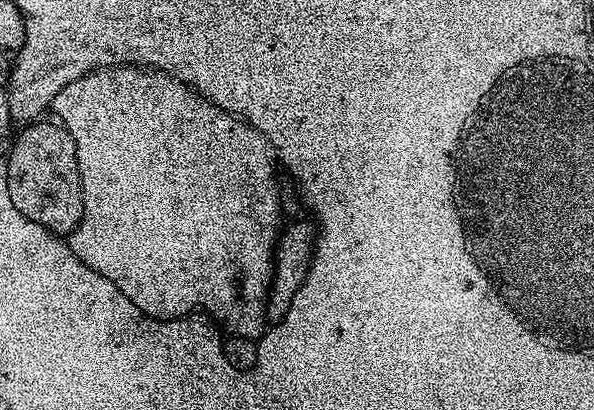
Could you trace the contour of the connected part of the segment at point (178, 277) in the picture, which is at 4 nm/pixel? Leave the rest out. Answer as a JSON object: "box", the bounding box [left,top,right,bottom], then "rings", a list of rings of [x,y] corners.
{"box":[50,65,281,339],"rings":[[[113,65],[82,74],[73,80],[73,84],[65,84],[65,88],[57,92],[51,102],[50,113],[56,114],[54,117],[58,125],[64,126],[69,136],[73,136],[73,144],[77,148],[77,164],[83,185],[83,218],[69,235],[69,245],[77,260],[93,268],[93,272],[105,276],[105,280],[117,284],[117,288],[125,292],[125,296],[129,296],[129,300],[133,300],[133,304],[137,304],[137,308],[141,308],[141,312],[150,318],[185,318],[202,312],[212,319],[215,317],[227,329],[228,335],[258,339],[269,322],[267,293],[271,291],[271,277],[275,271],[275,244],[281,233],[279,182],[275,179],[277,162],[271,147],[267,145],[267,139],[248,122],[214,106],[202,94],[172,78],[170,74],[137,66]]]}

